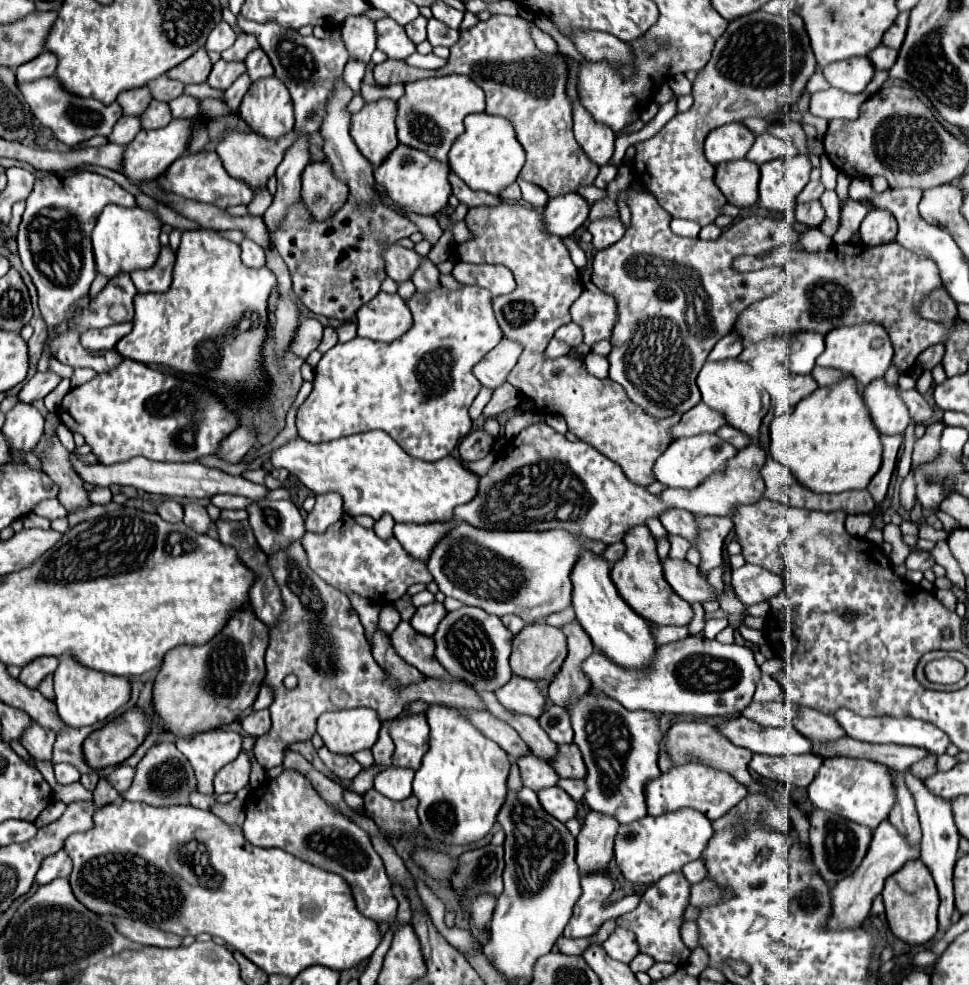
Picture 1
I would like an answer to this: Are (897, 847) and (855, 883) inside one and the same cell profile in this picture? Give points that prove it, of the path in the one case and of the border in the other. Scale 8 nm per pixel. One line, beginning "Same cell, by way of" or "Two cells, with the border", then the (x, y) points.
Same cell, by way of (892, 847), (868, 862)

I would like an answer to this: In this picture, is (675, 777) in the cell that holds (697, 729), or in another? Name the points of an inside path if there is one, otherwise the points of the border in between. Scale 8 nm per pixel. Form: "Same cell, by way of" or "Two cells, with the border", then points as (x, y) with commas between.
Two cells, with the border (673, 765), (682, 765), (693, 761), (706, 764), (706, 766), (711, 766), (716, 770), (727, 772), (738, 782), (744, 784), (748, 790)

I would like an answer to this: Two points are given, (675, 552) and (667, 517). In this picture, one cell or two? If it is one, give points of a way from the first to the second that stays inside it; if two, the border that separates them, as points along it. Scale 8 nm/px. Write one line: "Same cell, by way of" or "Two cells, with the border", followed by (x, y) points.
Two cells, with the border (667, 535), (683, 536), (683, 539), (689, 540), (692, 544)

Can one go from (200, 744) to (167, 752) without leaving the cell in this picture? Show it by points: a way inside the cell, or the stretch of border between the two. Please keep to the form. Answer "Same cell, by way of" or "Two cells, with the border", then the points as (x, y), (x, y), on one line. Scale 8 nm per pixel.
Two cells, with the border (175, 743), (176, 748), (186, 756), (190, 766), (193, 768), (194, 776), (197, 780), (196, 791)

